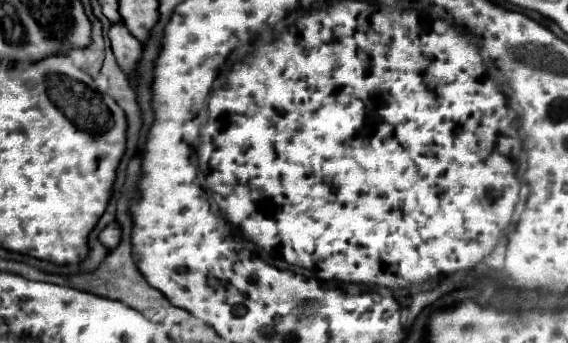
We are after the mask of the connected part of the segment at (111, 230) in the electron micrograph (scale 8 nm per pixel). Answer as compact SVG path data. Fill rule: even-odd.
M116 223L106 225L106 227L100 231L98 241L100 241L106 249L116 249L116 245L120 243L120 227L118 227Z

